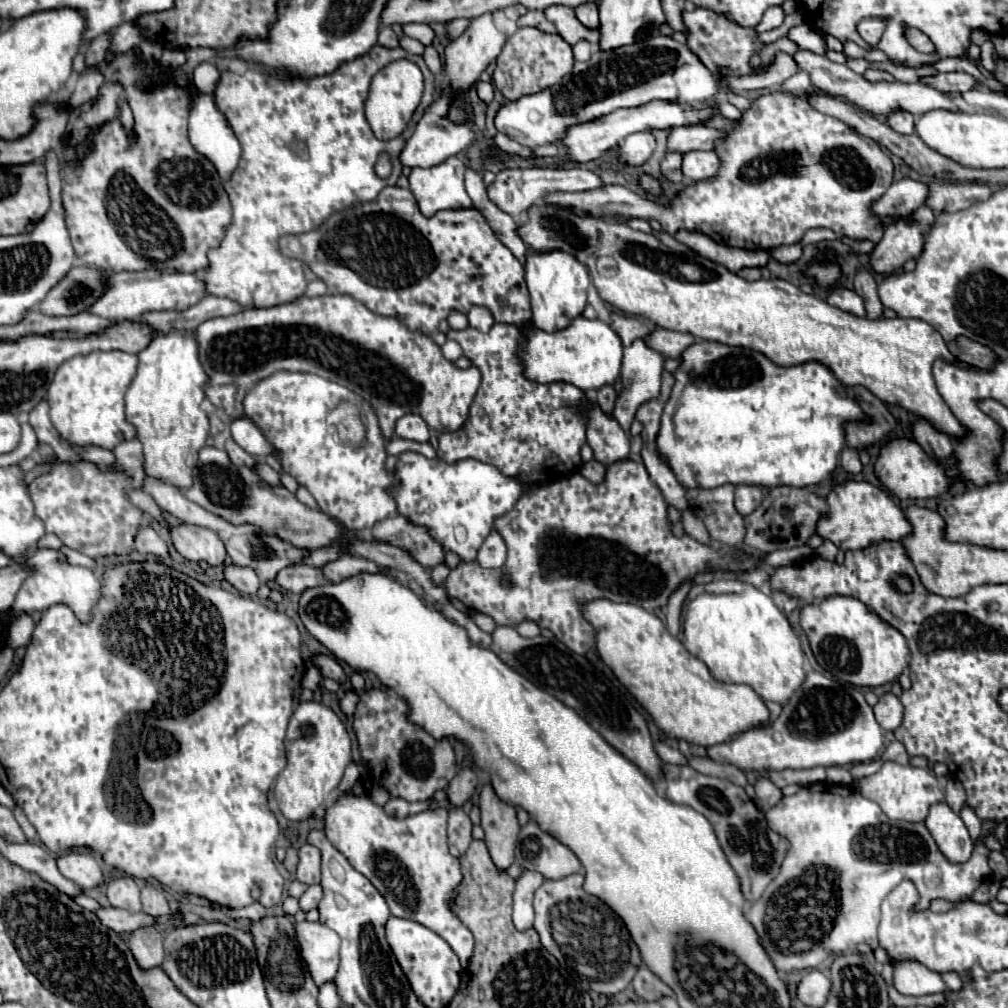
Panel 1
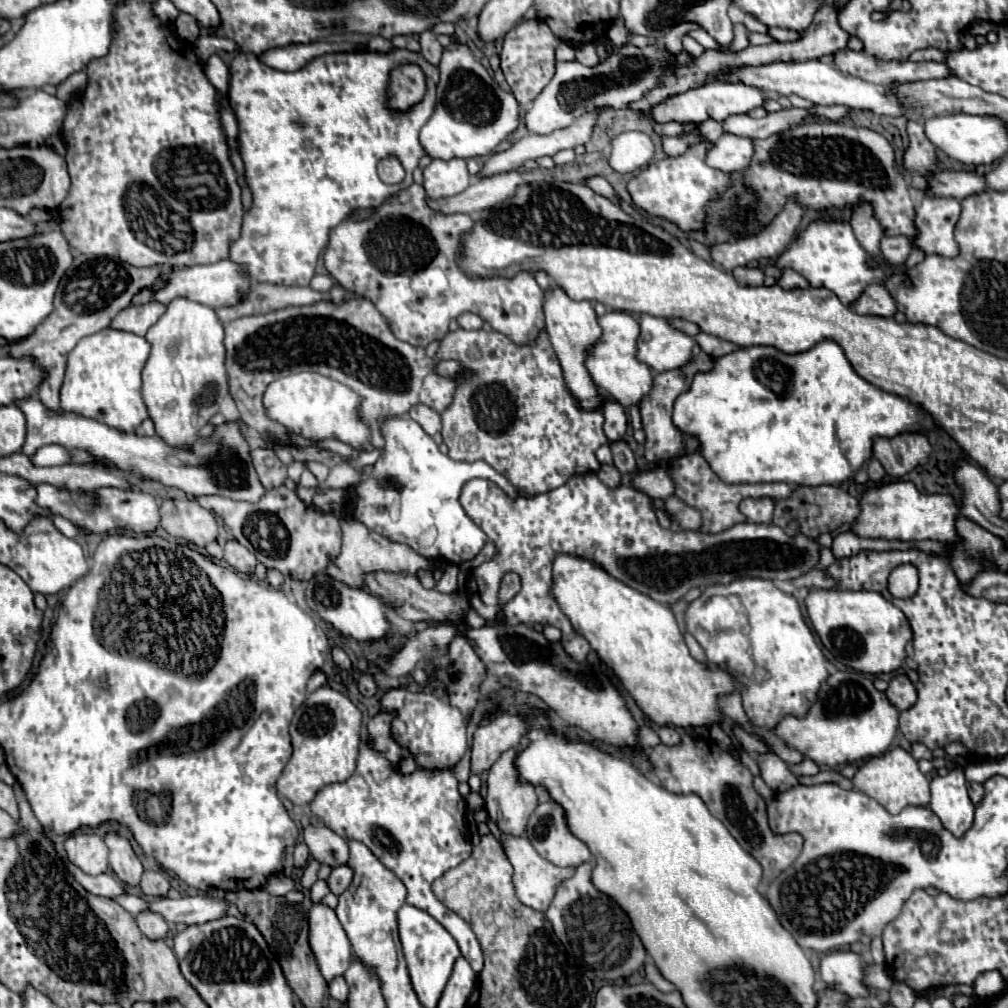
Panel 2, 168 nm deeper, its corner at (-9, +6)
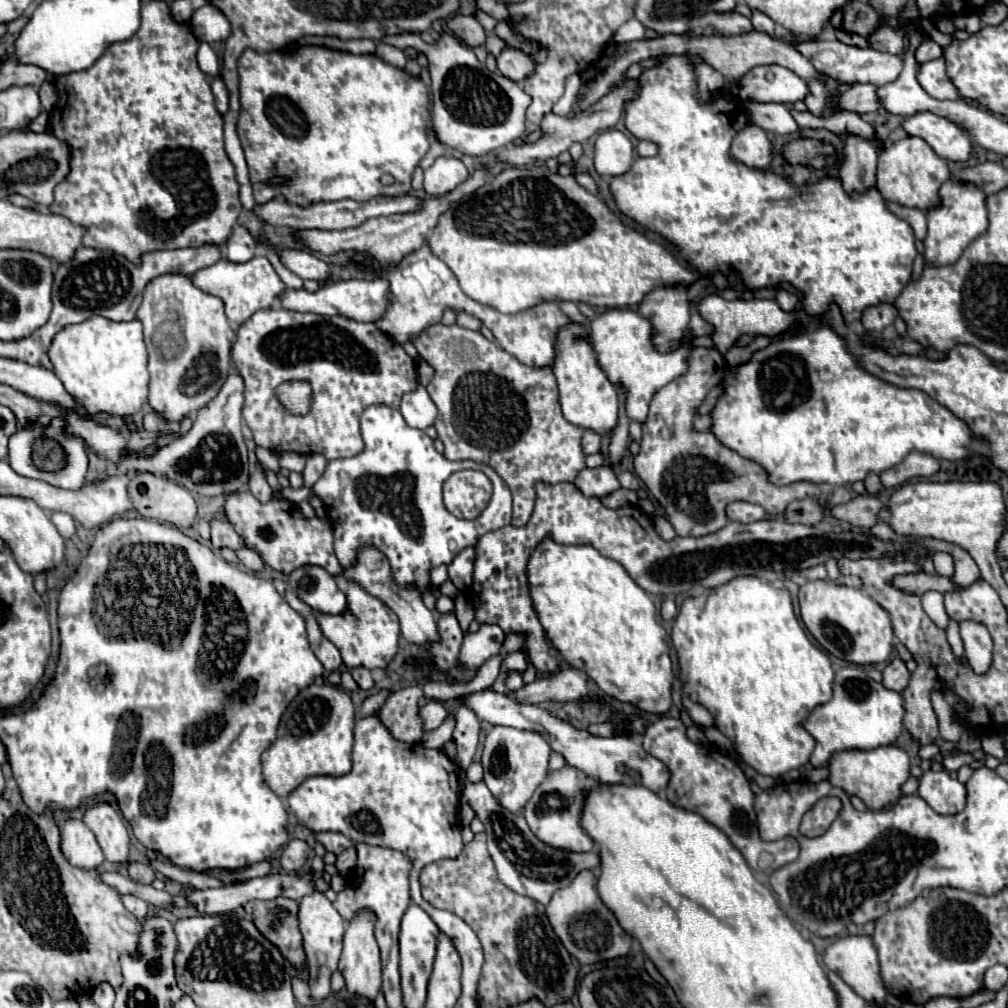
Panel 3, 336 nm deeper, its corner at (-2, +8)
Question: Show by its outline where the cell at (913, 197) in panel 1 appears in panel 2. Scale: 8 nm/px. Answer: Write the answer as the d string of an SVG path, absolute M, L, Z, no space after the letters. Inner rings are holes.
M942 170L936 172L928 194L938 194L938 196L952 196L952 198L968 198L980 192L986 192L986 176L984 174L974 174L974 172L952 172L952 170Z

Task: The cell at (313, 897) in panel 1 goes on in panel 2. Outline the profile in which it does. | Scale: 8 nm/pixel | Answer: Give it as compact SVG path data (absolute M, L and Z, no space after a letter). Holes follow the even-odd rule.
M342 864L342 866L336 866L334 870L332 870L332 874L330 874L330 878L328 878L328 884L330 884L330 890L336 894L336 896L340 896L348 886L350 886L350 882L352 882L352 876L354 876L354 872L350 870L350 866L348 864Z

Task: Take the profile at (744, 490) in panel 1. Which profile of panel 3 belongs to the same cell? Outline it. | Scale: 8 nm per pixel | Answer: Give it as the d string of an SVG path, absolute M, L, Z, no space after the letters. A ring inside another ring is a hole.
M731 502L727 506L727 516L729 520L737 520L737 522L755 522L755 520L763 520L767 518L767 512L759 506L759 504L751 504L751 502Z

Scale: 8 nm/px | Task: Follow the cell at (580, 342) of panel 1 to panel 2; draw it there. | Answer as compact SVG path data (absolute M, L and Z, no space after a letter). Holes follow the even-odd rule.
M610 310L598 318L598 324L602 326L602 338L594 344L594 348L590 350L588 360L586 360L592 380L596 382L596 386L600 390L610 394L624 408L640 404L640 400L652 390L654 372L636 358L636 342L640 336L640 326L638 326L636 318L628 312Z

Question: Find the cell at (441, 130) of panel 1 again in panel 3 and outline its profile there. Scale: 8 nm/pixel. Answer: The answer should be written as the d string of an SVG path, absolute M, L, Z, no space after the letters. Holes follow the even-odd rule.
M441 32L433 44L425 44L419 34L387 36L387 44L401 50L413 46L427 56L433 94L431 130L441 144L469 156L485 156L525 136L525 110L531 100L513 80L507 80L501 72L489 72L465 42Z

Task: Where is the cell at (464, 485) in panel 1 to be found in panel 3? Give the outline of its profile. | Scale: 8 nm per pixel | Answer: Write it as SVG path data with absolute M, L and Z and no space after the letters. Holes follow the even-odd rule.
M383 404L367 406L361 416L361 436L365 440L365 450L359 456L347 458L347 460L333 460L327 464L325 474L313 484L313 494L323 500L327 506L327 516L335 528L335 554L341 562L341 566L351 564L351 556L355 556L355 548L363 544L377 546L391 562L393 578L397 584L417 584L419 590L425 590L429 586L429 570L441 564L451 564L453 558L467 546L475 546L477 540L497 528L503 528L511 524L511 492L507 484L501 480L501 476L479 462L473 460L459 460L451 462L443 454L439 454L433 446L433 440L417 430L407 426L401 412L395 408L387 408ZM457 470L481 470L487 474L493 482L493 498L489 506L483 510L483 514L475 520L459 520L451 512L445 510L441 486L443 482Z

